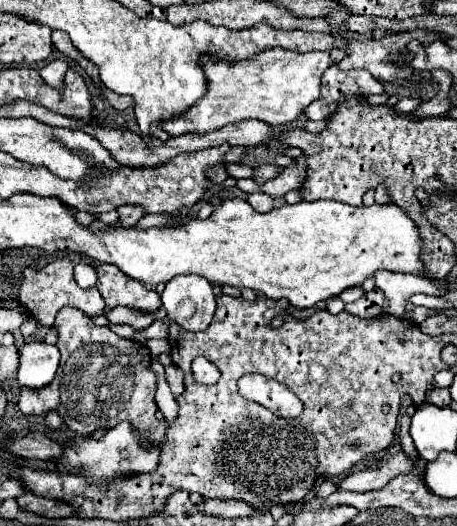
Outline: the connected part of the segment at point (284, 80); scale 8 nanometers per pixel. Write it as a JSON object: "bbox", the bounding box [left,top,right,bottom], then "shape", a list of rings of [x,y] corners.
{"bbox":[163,48,337,136],"shape":[[[267,48],[251,58],[227,62],[217,56],[201,54],[199,64],[207,76],[207,92],[181,116],[163,120],[163,128],[169,136],[181,136],[187,132],[205,134],[227,124],[241,120],[261,120],[271,126],[289,124],[299,118],[299,114],[319,98],[321,76],[331,66],[337,64],[337,50],[325,52],[293,52],[285,48]]]}

